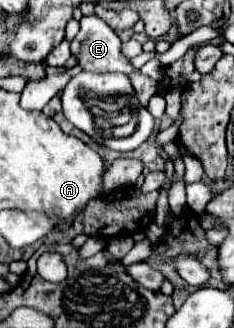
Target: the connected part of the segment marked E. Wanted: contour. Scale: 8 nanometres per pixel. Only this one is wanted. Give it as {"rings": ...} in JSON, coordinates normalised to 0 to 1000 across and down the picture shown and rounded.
{"rings":[[[359,49],[342,61],[342,98],[299,128],[325,201],[368,220],[513,220],[556,232],[573,201],[521,165],[521,122],[496,98],[419,49]]]}

